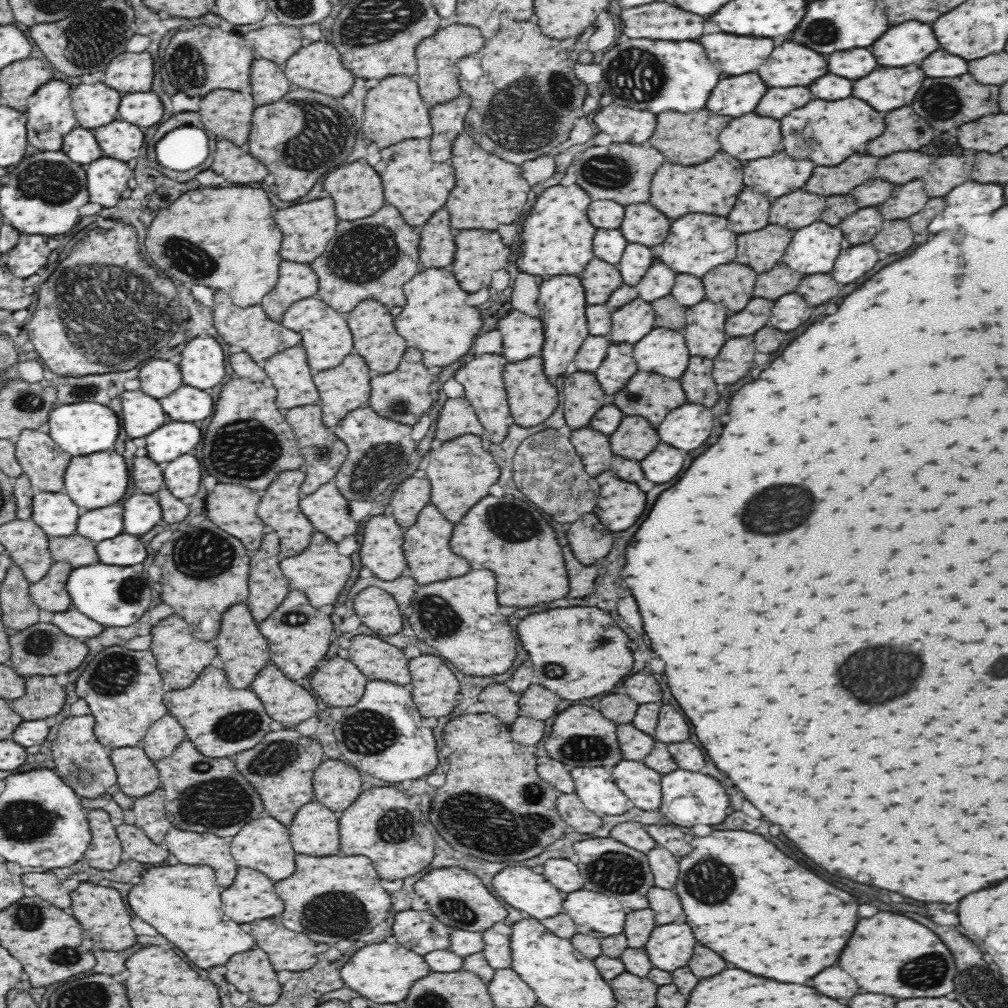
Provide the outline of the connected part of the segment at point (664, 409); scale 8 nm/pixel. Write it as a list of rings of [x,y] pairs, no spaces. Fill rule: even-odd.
[[[638,369],[611,399],[623,414],[644,416],[654,428],[658,428],[670,410],[686,404],[678,380]]]

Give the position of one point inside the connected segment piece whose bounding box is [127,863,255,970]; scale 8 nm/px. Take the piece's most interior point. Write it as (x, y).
(182, 901)

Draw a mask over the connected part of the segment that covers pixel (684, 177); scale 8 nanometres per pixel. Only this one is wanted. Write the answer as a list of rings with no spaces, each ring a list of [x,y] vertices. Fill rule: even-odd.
[[[718,152],[714,158],[706,160],[702,166],[680,166],[680,164],[664,164],[656,170],[652,180],[652,196],[650,204],[664,212],[670,220],[676,220],[690,212],[704,212],[714,216],[726,216],[738,194],[744,188],[742,182],[742,164],[728,156],[726,152]]]

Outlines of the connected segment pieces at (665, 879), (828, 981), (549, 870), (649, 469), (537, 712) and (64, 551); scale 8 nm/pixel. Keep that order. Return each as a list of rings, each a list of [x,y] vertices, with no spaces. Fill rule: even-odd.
[[[660,846],[649,850],[646,854],[650,870],[657,888],[672,889],[678,880],[678,858],[672,852]]]
[[[830,966],[826,970],[822,970],[818,976],[812,978],[814,988],[818,992],[822,992],[824,996],[842,1000],[842,998],[852,998],[860,992],[860,986],[856,984],[856,980],[852,980],[844,970]]]
[[[548,859],[542,865],[542,875],[562,892],[583,889],[583,878],[578,865],[572,859]]]
[[[660,442],[656,450],[642,460],[642,470],[646,472],[646,478],[654,484],[664,484],[678,476],[678,472],[684,468],[684,458],[686,452]]]
[[[532,684],[528,690],[520,694],[519,714],[536,720],[548,720],[556,714],[560,701],[548,688]]]
[[[77,533],[70,536],[49,537],[48,548],[52,560],[70,563],[72,568],[99,562],[96,543]]]

